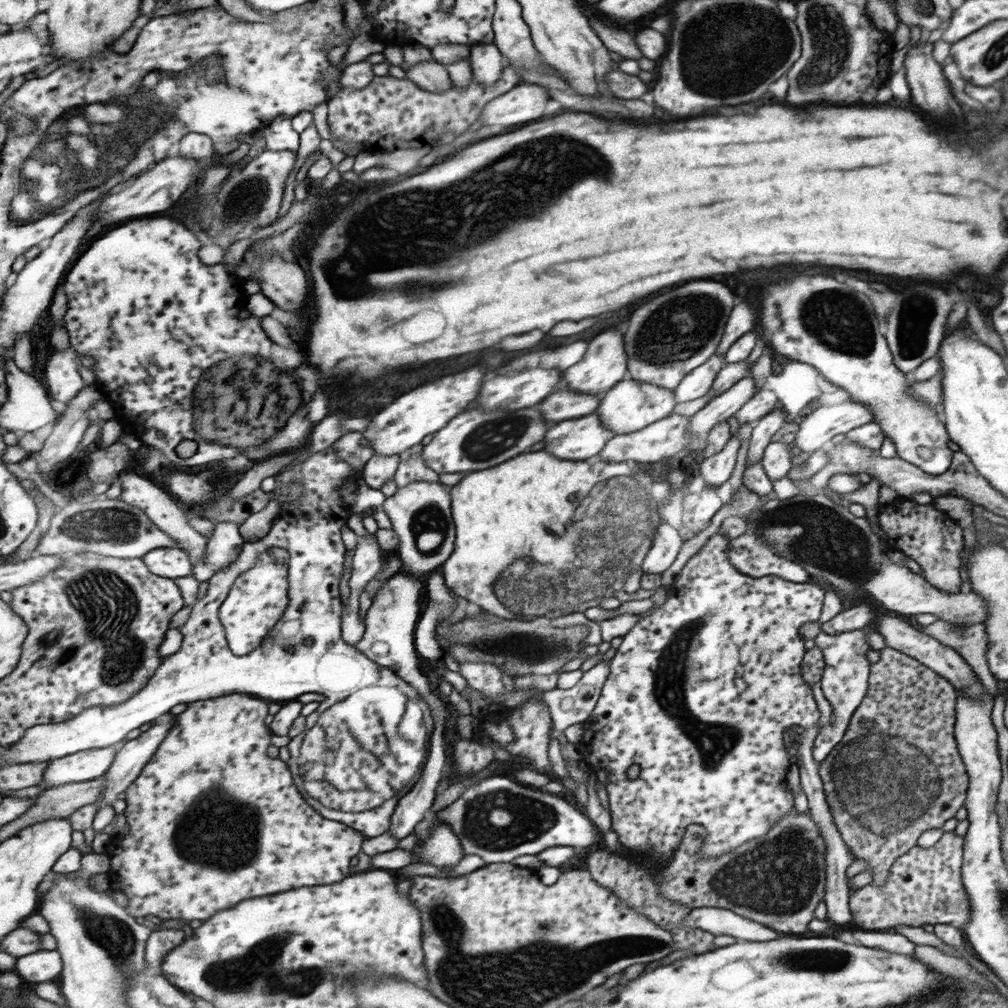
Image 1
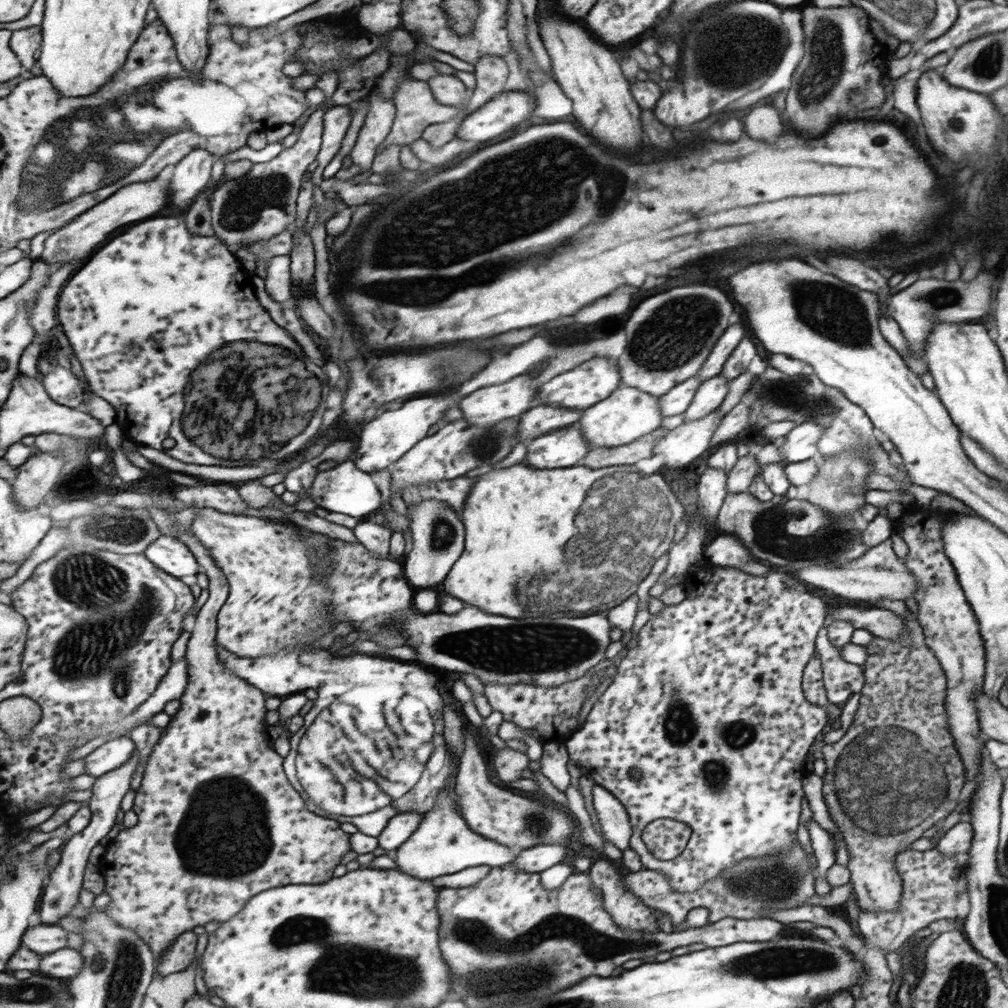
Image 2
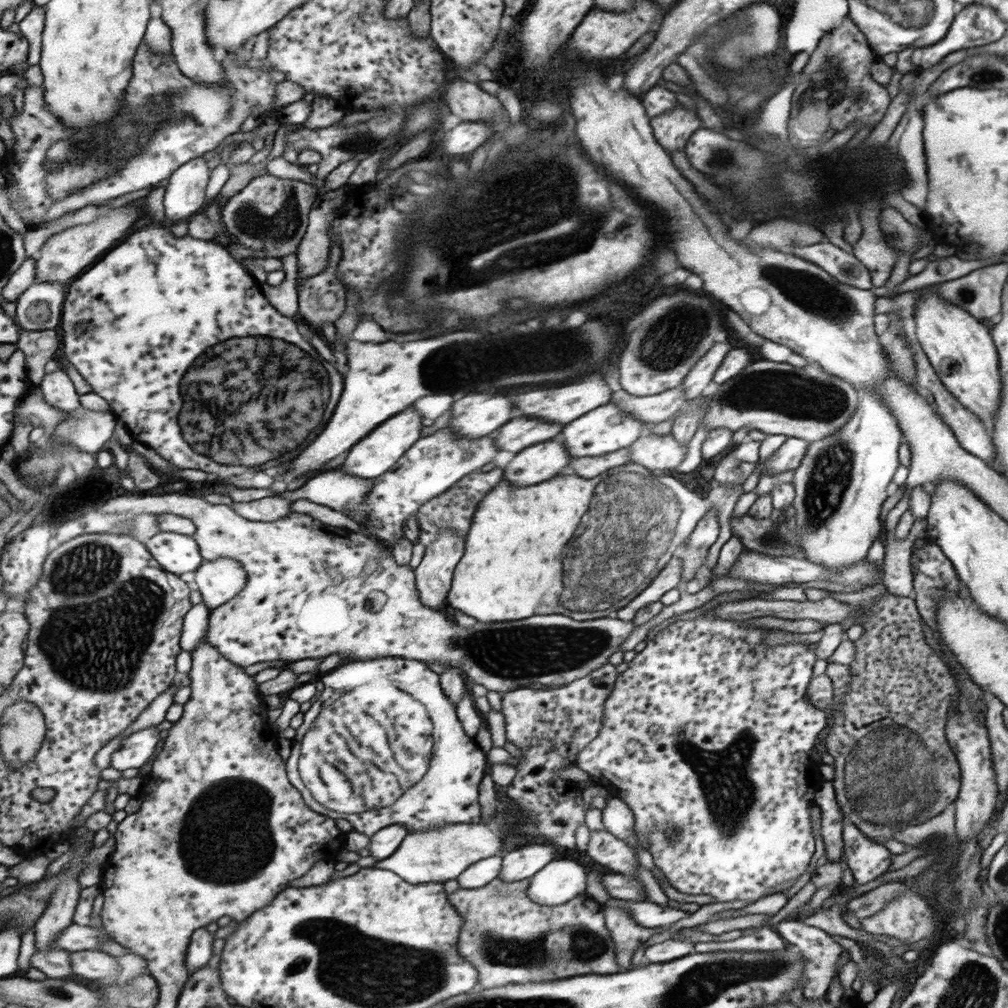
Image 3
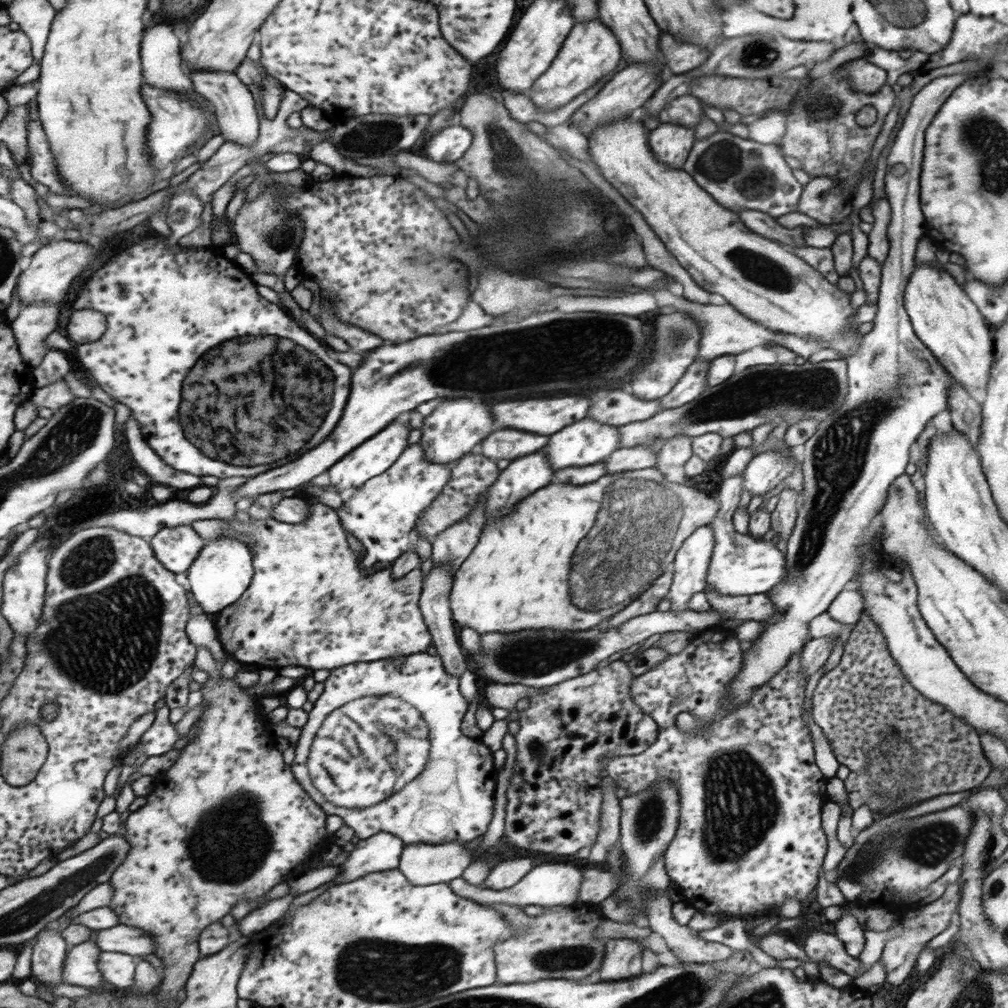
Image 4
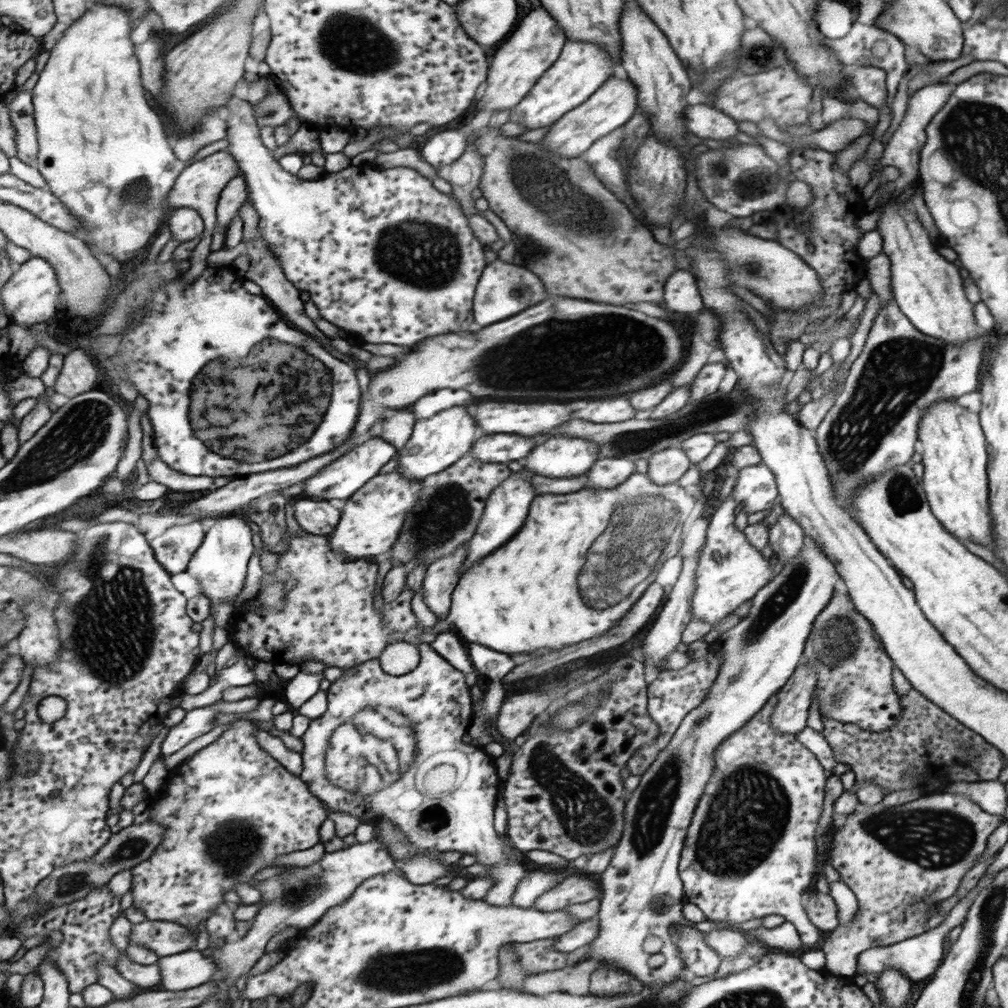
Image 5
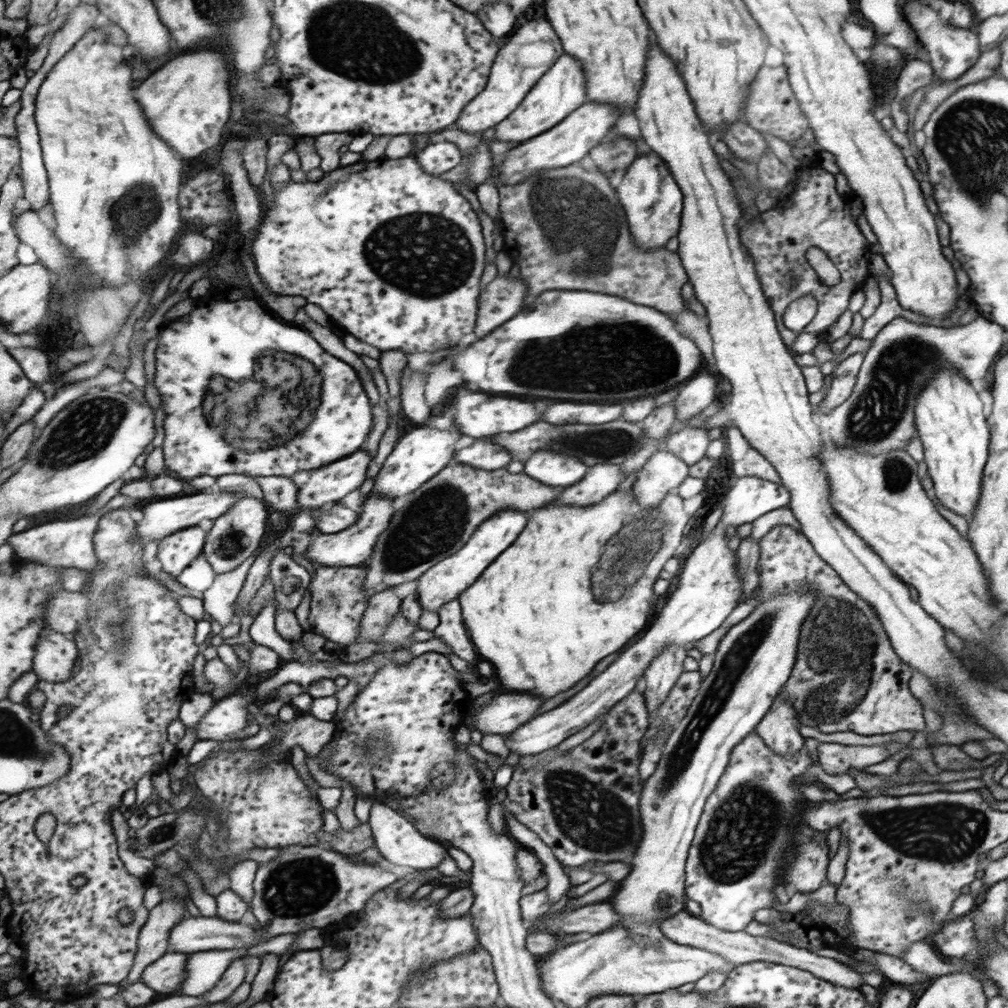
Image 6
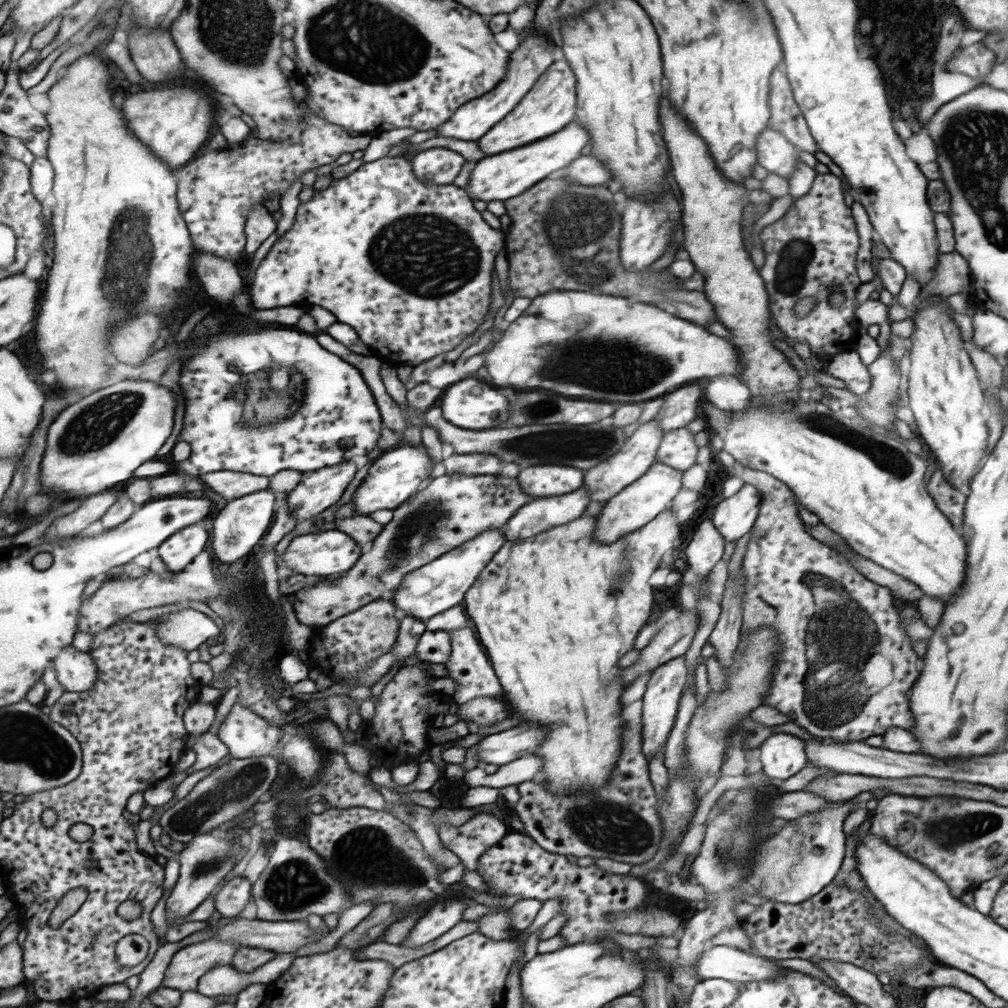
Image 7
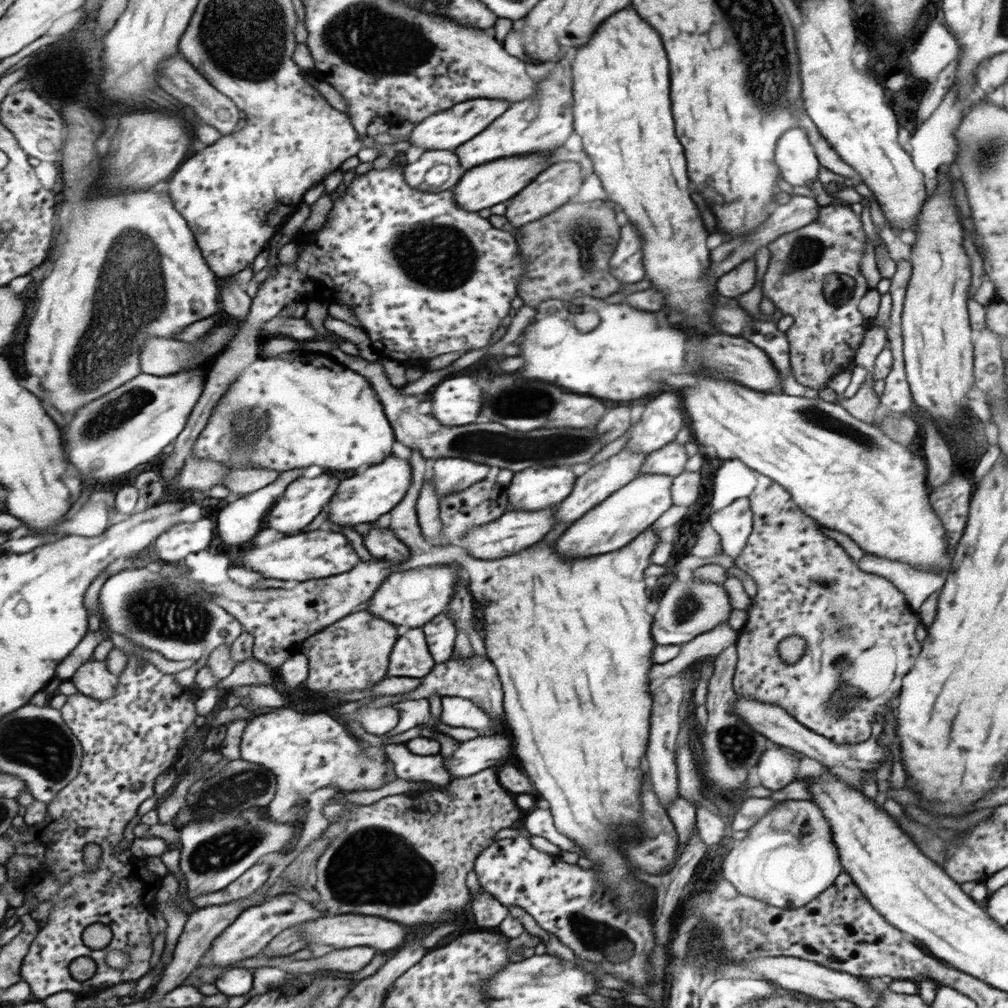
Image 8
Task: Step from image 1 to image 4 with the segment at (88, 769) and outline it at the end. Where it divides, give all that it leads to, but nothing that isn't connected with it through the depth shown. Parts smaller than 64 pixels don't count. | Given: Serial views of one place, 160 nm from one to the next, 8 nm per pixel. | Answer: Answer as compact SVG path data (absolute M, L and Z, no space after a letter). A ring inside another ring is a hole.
M166 704L155 712L151 726L141 735L132 747L134 756L161 756L173 751L175 742L181 739L175 725L169 720L169 708Z

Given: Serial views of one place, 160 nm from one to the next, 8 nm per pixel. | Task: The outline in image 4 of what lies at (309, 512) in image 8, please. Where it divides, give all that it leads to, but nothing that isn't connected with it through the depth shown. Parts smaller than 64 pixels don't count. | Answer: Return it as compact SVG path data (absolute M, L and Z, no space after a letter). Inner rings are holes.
M393 421L383 432L376 434L371 440L358 446L349 456L342 458L335 466L325 474L323 483L325 487L333 490L345 490L345 488L361 488L367 481L387 473L389 468L396 464L400 456L409 444L409 434L412 428L409 422Z

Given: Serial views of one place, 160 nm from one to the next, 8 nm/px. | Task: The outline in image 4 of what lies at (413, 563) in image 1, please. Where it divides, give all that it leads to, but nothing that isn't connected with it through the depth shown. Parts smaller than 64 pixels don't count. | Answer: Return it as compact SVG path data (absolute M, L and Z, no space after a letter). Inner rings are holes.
M445 563L442 565L434 564L430 573L424 577L424 589L420 598L420 607L434 638L433 645L437 648L437 653L440 657L444 659L447 673L459 679L465 672L465 658L461 655L458 635L455 634L455 628L453 628L453 619L448 603L451 587L452 578L450 577L448 566Z

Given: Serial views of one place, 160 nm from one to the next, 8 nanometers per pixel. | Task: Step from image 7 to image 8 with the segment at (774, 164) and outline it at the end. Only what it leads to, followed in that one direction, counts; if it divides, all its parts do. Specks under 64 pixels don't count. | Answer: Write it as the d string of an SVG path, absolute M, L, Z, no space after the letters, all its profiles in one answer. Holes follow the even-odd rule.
M793 126L777 140L774 157L787 184L809 186L817 180L820 164L802 128Z

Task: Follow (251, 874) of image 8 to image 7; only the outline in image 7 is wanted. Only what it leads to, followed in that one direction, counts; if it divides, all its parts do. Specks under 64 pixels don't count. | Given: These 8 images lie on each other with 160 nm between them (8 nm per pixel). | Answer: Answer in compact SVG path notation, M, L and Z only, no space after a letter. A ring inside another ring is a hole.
M241 876L227 882L215 895L217 916L239 916L251 900L253 887L253 882Z

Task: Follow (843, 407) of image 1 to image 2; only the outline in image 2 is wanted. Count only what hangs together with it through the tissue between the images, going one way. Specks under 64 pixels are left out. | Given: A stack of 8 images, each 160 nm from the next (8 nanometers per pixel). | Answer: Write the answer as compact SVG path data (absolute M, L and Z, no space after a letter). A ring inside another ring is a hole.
M804 420L790 427L777 447L787 462L801 462L813 456L818 450L818 440L823 427L815 421Z

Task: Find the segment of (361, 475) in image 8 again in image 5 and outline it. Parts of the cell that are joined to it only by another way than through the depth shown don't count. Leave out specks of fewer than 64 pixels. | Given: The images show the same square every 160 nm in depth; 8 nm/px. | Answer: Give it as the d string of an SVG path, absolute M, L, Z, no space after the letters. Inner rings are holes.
M461 406L442 410L431 418L418 419L411 440L399 450L396 470L408 479L413 478L414 481L423 481L428 476L439 474L472 448L471 444L475 444L477 438L475 430L477 428L473 418Z

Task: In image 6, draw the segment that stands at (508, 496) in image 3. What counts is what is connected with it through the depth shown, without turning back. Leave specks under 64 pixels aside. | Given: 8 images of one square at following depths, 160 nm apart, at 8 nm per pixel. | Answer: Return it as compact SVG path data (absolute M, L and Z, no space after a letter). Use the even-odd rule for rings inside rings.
M625 482L625 490L613 491L605 498L602 498L595 504L589 506L569 506L559 503L547 503L547 506L531 509L527 512L527 524L524 526L521 538L508 546L499 557L485 568L481 578L469 585L456 598L460 605L460 614L464 623L465 630L468 631L468 637L475 647L476 652L482 660L487 660L493 668L495 680L507 690L521 690L529 692L529 695L541 696L544 702L547 698L571 688L575 682L579 682L583 676L587 676L589 668L599 668L608 659L613 657L613 652L625 646L641 628L645 627L647 620L647 608L650 606L652 596L652 584L658 578L658 572L662 569L664 562L675 556L675 548L679 546L683 536L683 529L692 519L692 515L683 511L683 499L678 494L669 494L663 496L655 509L642 509L633 496L633 485L636 482ZM591 570L597 570L593 574L591 582L597 582L597 588L589 590L589 576Z

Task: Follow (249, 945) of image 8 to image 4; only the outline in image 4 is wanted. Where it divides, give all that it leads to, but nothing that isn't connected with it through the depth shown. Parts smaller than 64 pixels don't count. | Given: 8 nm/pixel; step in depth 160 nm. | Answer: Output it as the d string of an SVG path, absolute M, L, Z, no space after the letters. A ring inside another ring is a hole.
M101 951L98 967L106 982L115 987L129 988L135 982L137 961L137 957L130 954Z

